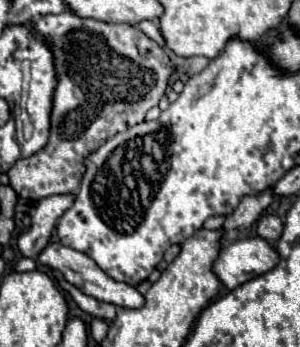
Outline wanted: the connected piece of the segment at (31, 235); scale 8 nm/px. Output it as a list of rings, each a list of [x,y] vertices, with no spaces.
[[[64,194],[64,196],[48,196],[44,200],[40,200],[32,210],[30,210],[30,218],[32,218],[32,226],[28,232],[24,232],[18,238],[18,250],[22,256],[26,258],[36,258],[36,254],[30,254],[30,248],[34,250],[42,250],[52,236],[52,228],[56,226],[58,218],[64,214],[64,210],[68,210],[68,206],[72,206],[72,196]]]

